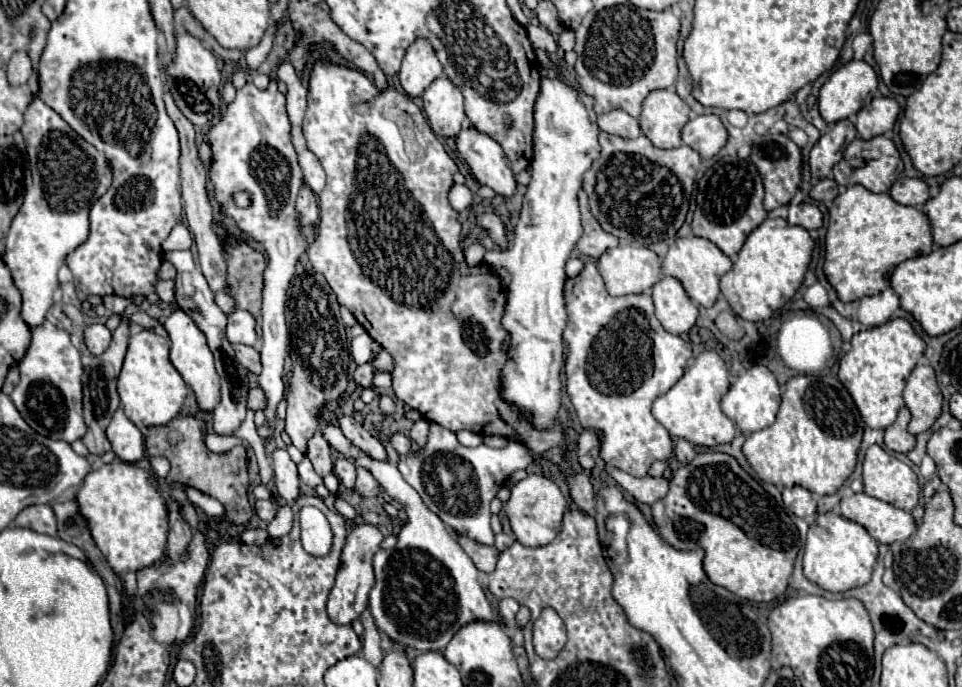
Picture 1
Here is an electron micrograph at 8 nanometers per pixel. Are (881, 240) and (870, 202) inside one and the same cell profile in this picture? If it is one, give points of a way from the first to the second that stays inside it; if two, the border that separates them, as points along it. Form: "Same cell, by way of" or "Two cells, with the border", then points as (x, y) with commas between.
Same cell, by way of (879, 227)

